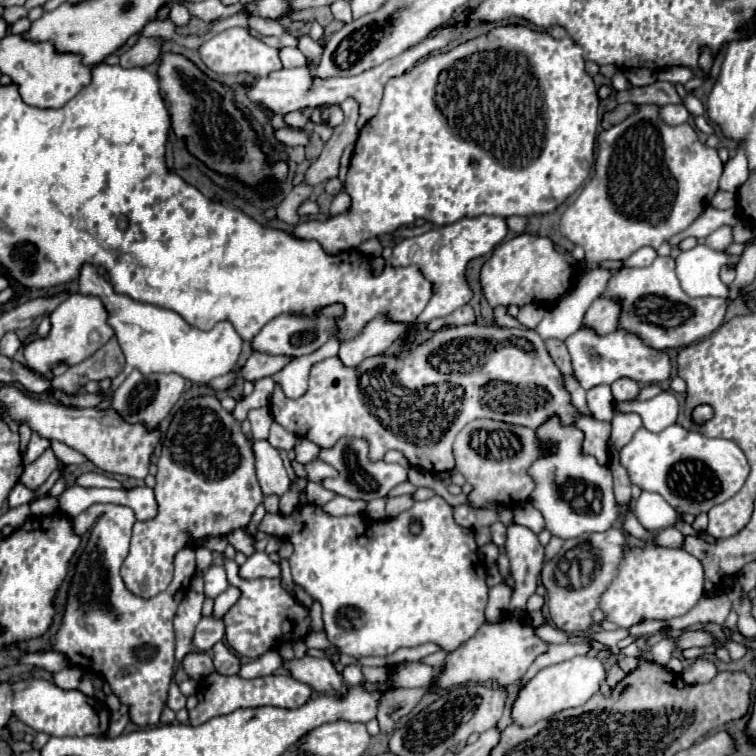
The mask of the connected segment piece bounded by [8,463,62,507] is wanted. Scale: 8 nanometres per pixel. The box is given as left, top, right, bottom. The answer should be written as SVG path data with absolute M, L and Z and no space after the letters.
M62 463L58 465L58 469L48 477L48 481L40 487L40 489L28 489L26 485L22 485L22 483L16 483L14 485L14 489L10 491L10 497L8 497L8 505L10 507L18 507L18 505L24 505L24 503L30 503L30 501L34 501L34 499L38 499L38 497L42 497L42 495L46 495L48 493L48 489L54 485L54 481L58 479L58 475L60 475L60 467L62 467Z

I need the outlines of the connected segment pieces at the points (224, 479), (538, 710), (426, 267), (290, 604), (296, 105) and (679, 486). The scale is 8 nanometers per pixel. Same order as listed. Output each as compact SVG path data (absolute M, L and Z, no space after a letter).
M214 395L190 399L172 419L164 439L162 455L158 459L154 495L158 513L152 521L136 521L132 531L130 553L122 563L120 575L130 593L138 597L156 597L168 589L174 577L174 557L186 547L200 547L208 537L226 537L234 529L244 529L254 509L264 501L262 489L256 481L256 457L252 453L252 439L242 433L242 423L232 413L222 409Z
M582 655L582 657L572 657L568 661L550 665L548 669L542 669L532 681L528 681L516 695L512 703L512 721L514 725L528 727L534 725L536 721L544 721L564 709L570 707L580 707L584 705L594 693L598 693L600 681L604 679L606 671L600 663L600 659L592 655Z
M480 215L480 217L472 217L472 219L460 219L452 225L432 229L418 237L402 239L394 247L390 263L392 265L418 265L420 271L424 273L424 277L430 279L436 289L428 307L418 317L418 325L426 325L436 317L446 317L454 309L458 309L470 301L472 291L468 289L466 279L464 279L466 263L478 255L486 255L488 251L492 251L504 239L506 231L508 231L508 227L506 227L504 217Z
M230 559L224 561L228 581L230 585L238 587L242 591L242 597L236 605L230 607L230 611L222 617L226 625L224 641L228 647L232 647L236 653L258 659L270 649L276 649L282 641L282 629L284 629L284 643L290 643L292 647L302 641L310 633L310 611L296 601L296 597L282 587L280 579L244 579L238 573L238 565Z
M444 27L436 37L428 37L422 43L418 43L418 45L410 47L408 51L400 53L398 57L388 59L382 65L372 67L372 69L368 69L368 71L364 71L360 75L354 75L354 77L312 79L312 73L306 67L292 67L292 69L280 69L276 73L268 73L268 77L256 77L250 83L244 83L242 87L244 87L244 91L246 91L250 101L262 103L268 109L272 109L274 113L282 113L282 115L290 113L294 109L300 109L300 107L318 107L322 103L336 103L336 105L340 105L344 99L352 97L360 105L360 121L358 121L358 125L362 127L368 119L372 119L376 115L376 111L380 107L380 101L382 101L384 85L388 83L388 79L392 79L396 75L402 75L404 71L414 67L422 57L430 55L432 51L446 47L452 39L456 39L456 33L458 33L456 27Z
M670 425L660 433L640 427L632 441L620 451L620 461L628 469L632 483L662 495L680 513L692 515L708 511L736 495L750 473L748 459L734 441L710 439L680 425Z

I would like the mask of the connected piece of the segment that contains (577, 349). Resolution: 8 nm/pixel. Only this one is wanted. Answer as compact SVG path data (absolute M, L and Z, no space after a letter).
M582 325L564 343L572 357L574 375L584 389L592 389L602 383L612 385L612 381L622 377L630 377L638 383L660 383L670 379L672 373L672 363L668 353L652 349L642 337L636 337L636 333L628 333L628 329L616 329L608 335L598 335L594 329Z

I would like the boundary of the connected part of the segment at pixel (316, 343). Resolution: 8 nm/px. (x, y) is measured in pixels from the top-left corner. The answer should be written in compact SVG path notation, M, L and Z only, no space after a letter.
M332 305L332 307L322 309L314 317L304 317L304 315L280 315L280 317L274 317L252 339L252 349L256 349L258 353L276 353L276 355L288 355L288 357L300 357L300 355L312 353L318 347L322 347L334 335L334 329L336 329L334 319L338 315L342 315L342 311L344 311L342 305Z

